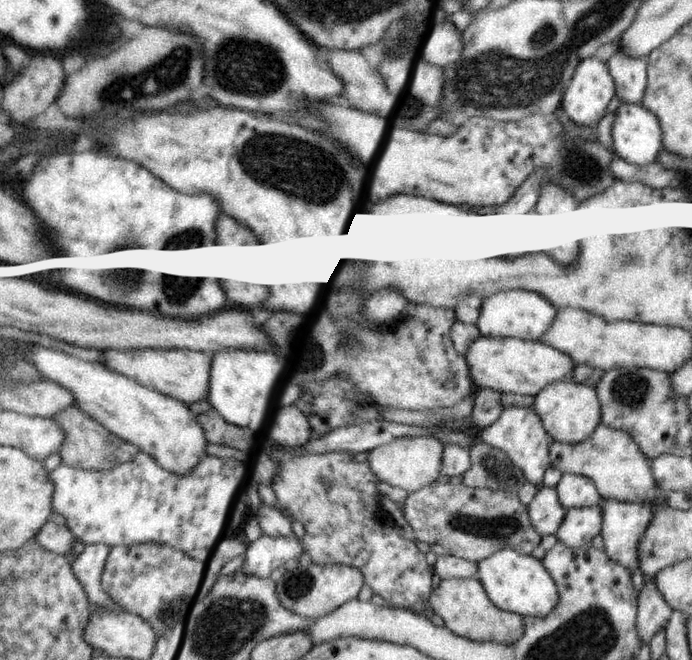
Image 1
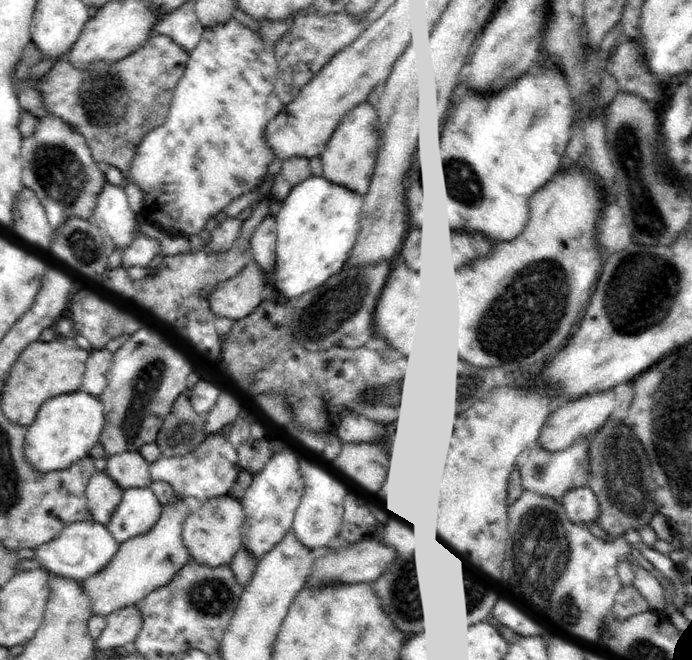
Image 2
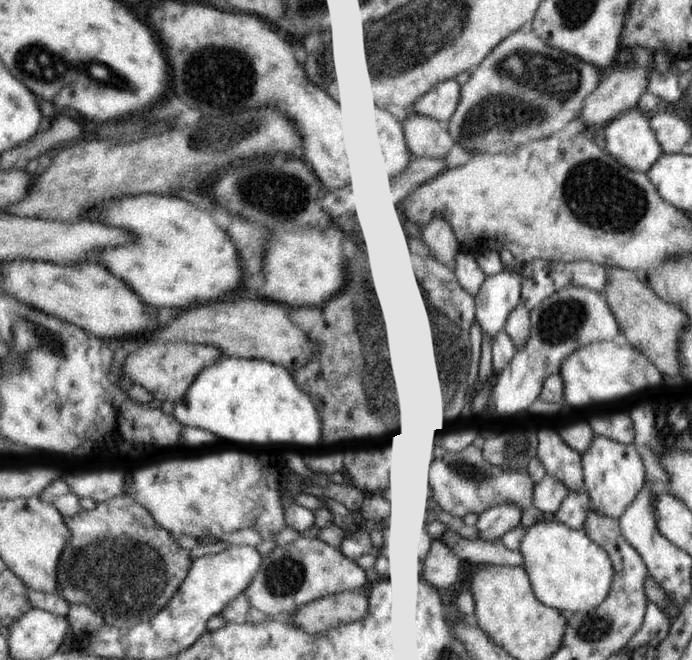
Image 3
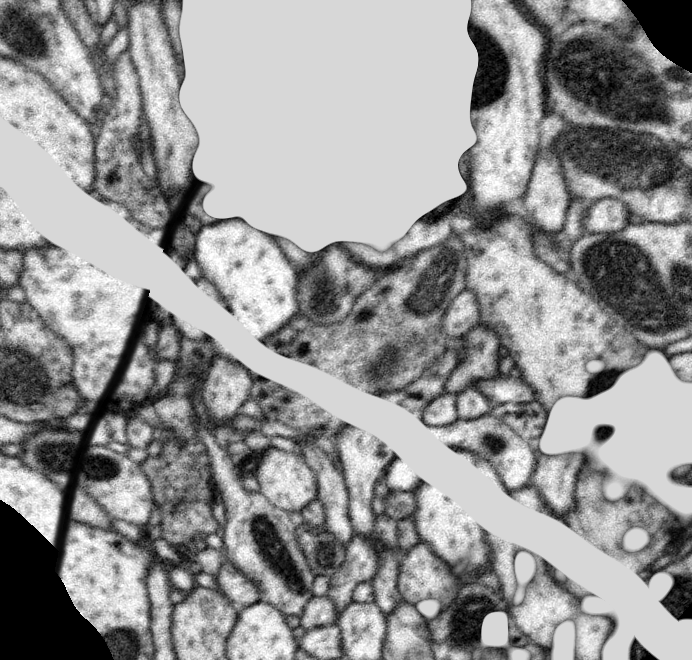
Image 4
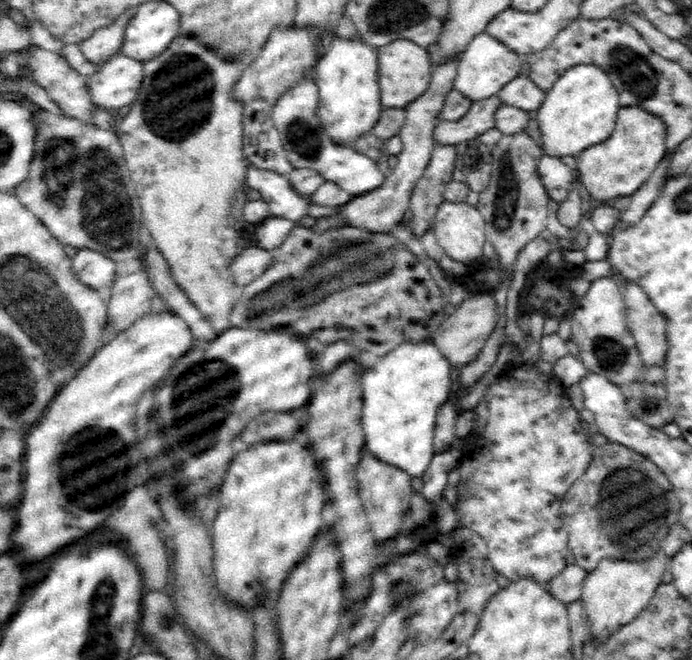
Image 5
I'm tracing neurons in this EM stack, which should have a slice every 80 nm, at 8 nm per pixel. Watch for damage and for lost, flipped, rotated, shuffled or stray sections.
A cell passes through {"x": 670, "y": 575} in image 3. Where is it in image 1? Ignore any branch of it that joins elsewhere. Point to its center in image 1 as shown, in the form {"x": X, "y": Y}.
{"x": 624, "y": 523}

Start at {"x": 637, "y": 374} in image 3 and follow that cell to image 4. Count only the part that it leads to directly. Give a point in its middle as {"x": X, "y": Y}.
{"x": 447, "y": 519}

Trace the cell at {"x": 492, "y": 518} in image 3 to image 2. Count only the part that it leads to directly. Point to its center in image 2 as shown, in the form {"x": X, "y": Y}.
{"x": 96, "y": 373}

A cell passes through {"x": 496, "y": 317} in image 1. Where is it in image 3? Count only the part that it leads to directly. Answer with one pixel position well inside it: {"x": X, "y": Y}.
{"x": 557, "y": 327}

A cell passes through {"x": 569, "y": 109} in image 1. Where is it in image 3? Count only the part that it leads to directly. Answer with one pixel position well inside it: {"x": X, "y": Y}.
{"x": 629, "y": 138}

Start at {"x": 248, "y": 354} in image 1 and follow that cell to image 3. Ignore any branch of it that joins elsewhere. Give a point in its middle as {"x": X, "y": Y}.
{"x": 260, "y": 410}

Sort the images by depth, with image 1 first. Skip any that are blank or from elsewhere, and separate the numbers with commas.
1, 2, 4, 5, 3

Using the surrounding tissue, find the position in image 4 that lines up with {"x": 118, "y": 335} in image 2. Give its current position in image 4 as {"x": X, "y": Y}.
{"x": 215, "y": 543}

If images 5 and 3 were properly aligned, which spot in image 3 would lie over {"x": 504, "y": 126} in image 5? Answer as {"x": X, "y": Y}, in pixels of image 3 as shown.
{"x": 546, "y": 480}

